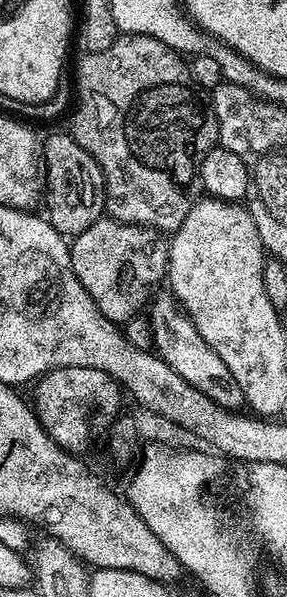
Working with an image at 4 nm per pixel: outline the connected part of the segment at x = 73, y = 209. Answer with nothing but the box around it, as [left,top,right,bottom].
[43,131,107,238]

